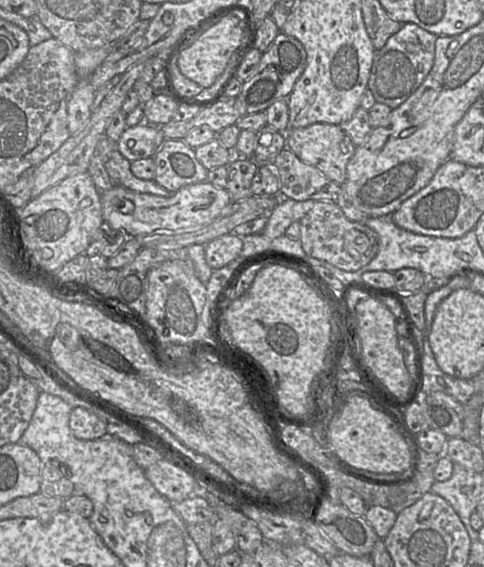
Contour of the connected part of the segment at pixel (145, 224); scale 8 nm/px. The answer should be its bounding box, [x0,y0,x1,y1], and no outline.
[101,181,231,236]

